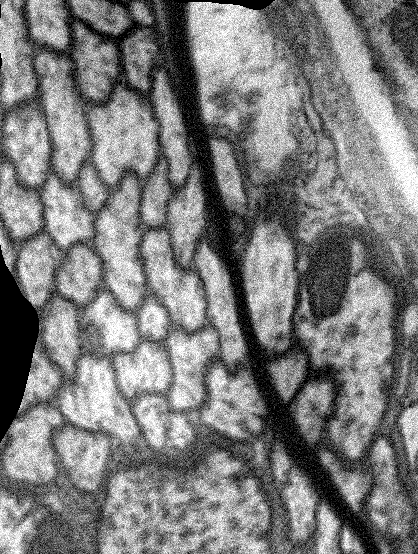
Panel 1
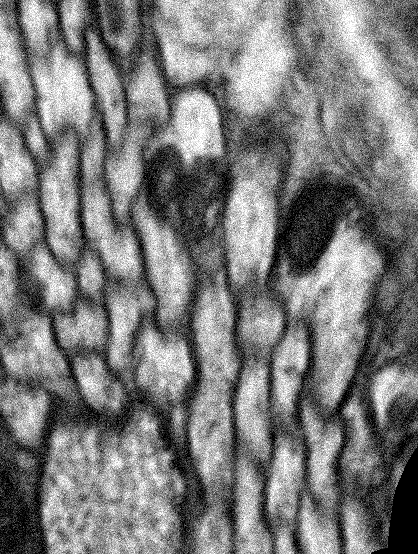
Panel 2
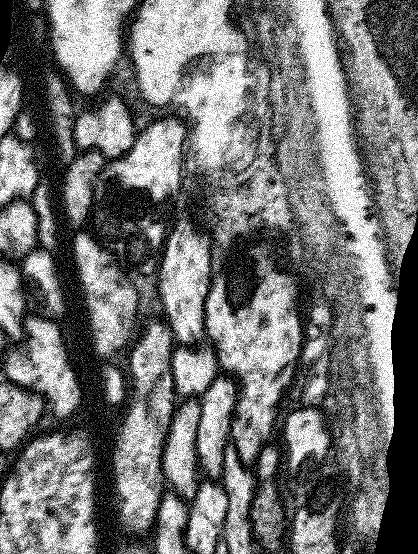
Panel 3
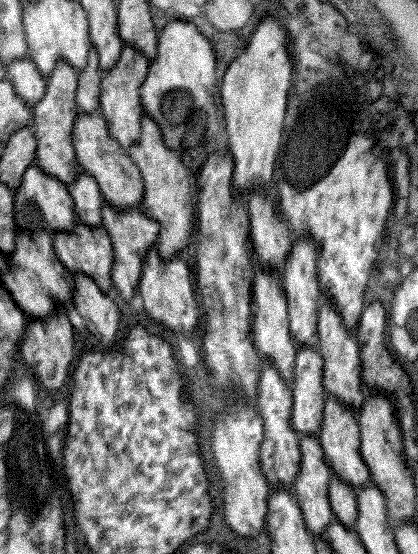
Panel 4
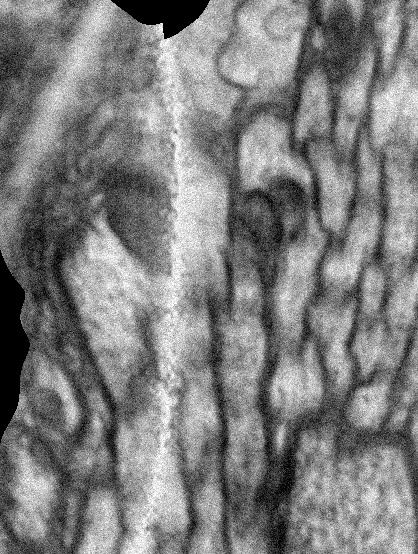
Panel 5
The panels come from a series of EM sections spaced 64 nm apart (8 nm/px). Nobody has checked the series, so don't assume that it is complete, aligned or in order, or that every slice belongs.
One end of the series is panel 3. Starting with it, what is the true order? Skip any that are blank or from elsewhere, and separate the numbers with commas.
3, 1, 2, 5, 4

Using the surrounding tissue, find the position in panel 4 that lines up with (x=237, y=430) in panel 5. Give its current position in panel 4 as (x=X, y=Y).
(x=241, y=357)

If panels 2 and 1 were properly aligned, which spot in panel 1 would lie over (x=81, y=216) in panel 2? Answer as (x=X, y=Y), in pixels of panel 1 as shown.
(x=140, y=250)

